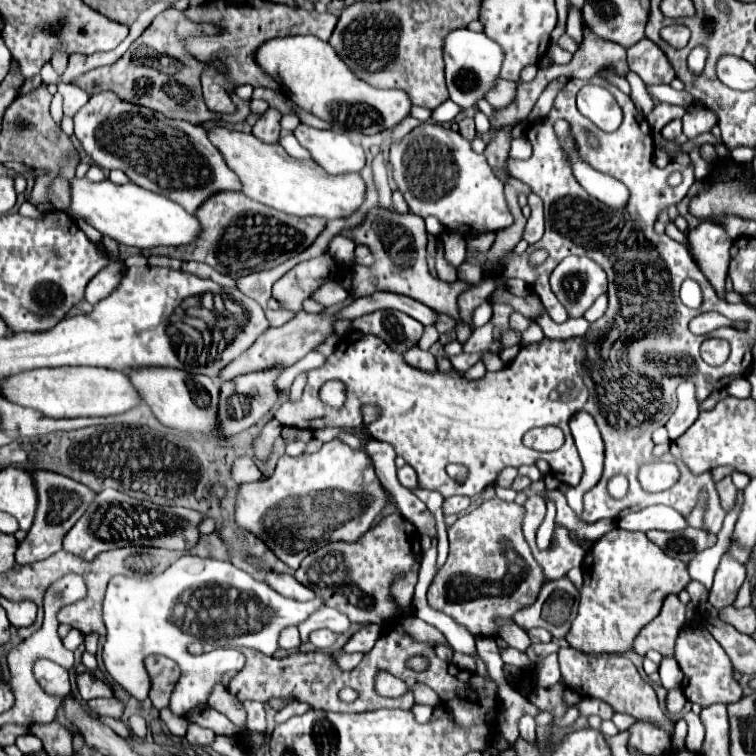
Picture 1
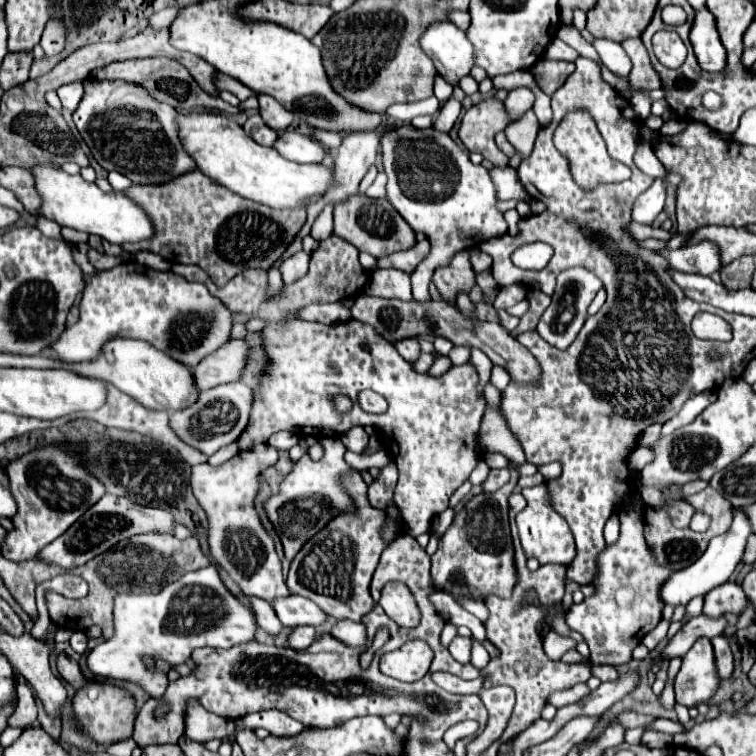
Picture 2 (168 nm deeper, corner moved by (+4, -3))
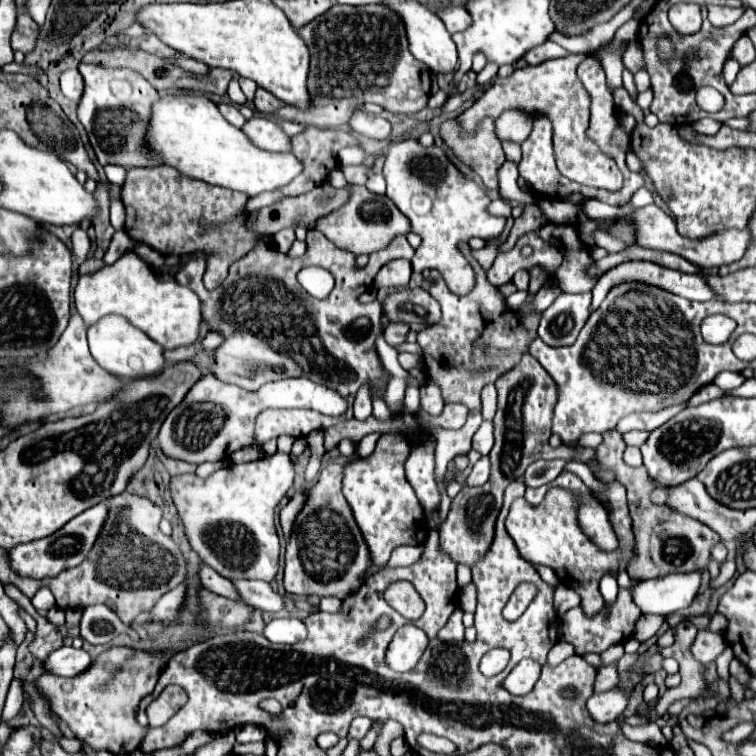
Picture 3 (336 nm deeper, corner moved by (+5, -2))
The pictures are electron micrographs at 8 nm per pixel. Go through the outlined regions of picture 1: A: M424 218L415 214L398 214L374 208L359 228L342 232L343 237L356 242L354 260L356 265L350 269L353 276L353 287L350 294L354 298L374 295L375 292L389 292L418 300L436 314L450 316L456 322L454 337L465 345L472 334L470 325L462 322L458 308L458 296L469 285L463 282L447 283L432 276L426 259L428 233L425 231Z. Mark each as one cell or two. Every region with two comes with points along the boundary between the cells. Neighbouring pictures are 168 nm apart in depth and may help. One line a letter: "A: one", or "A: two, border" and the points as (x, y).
A: two, border (356, 244), (368, 245), (375, 259), (369, 266), (356, 265)

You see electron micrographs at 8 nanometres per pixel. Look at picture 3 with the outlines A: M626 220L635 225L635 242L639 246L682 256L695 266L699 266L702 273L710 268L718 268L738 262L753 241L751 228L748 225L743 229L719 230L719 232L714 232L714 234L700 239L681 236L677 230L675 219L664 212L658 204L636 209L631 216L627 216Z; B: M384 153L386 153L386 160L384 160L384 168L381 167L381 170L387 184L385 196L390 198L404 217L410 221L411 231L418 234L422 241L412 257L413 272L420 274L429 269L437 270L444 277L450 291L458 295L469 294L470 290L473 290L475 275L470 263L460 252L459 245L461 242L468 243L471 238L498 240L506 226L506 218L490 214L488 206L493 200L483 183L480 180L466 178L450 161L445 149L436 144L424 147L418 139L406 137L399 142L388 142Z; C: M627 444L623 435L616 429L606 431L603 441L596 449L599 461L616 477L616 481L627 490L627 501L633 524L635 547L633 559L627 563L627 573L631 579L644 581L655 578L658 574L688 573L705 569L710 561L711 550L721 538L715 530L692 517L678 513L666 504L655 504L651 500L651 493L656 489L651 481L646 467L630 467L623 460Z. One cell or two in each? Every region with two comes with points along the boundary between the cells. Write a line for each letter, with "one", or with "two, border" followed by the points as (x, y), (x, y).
A: one
B: one
C: one

